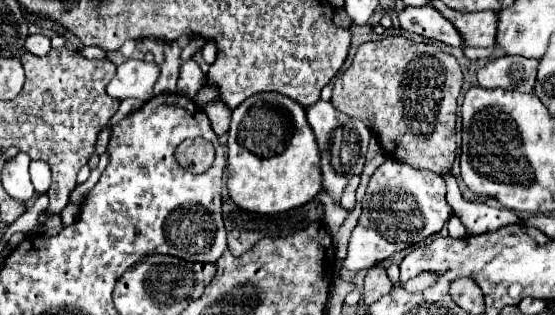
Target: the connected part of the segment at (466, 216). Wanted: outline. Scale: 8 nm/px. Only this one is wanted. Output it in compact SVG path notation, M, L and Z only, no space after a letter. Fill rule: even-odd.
M449 173L447 177L443 177L447 183L447 201L453 207L455 215L461 219L461 223L467 229L467 235L477 235L477 233L487 233L487 231L495 231L499 227L511 225L511 223L519 223L519 215L509 211L509 209L495 209L489 207L481 201L465 201L461 197L461 191L457 187L457 181L453 179L453 175Z

